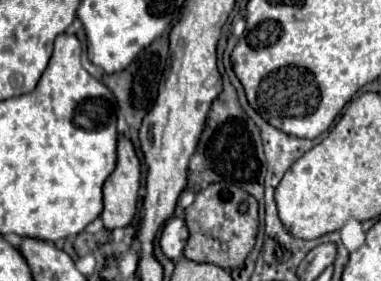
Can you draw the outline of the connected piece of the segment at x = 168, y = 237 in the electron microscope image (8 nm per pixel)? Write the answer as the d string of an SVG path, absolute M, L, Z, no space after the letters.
M170 218L160 236L160 250L166 258L176 262L182 256L186 240L188 240L188 228L186 228L184 220Z

